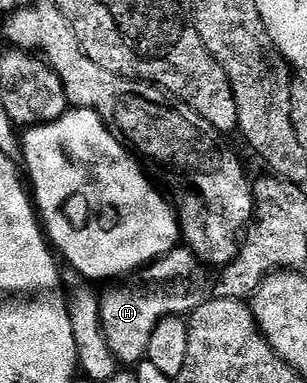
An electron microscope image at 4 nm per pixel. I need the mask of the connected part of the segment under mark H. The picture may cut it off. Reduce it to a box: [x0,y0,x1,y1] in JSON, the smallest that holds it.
[100,247,211,367]

